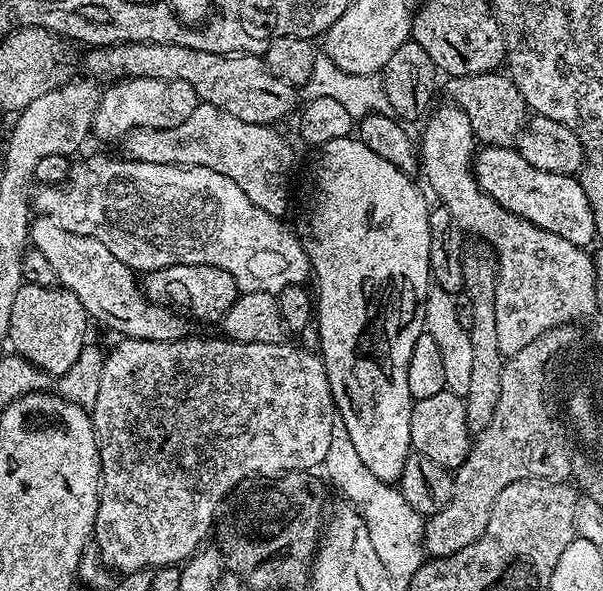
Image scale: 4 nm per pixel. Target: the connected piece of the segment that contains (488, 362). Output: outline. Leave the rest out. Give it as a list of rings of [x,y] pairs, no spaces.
[[[475,245],[463,257],[463,291],[473,301],[474,318],[470,329],[473,341],[473,365],[469,393],[465,397],[467,404],[467,421],[472,432],[482,431],[493,417],[493,409],[497,409],[497,397],[501,397],[501,369],[505,356],[501,353],[501,345],[497,341],[497,309],[495,308],[495,276],[497,264],[495,253],[486,245]]]

